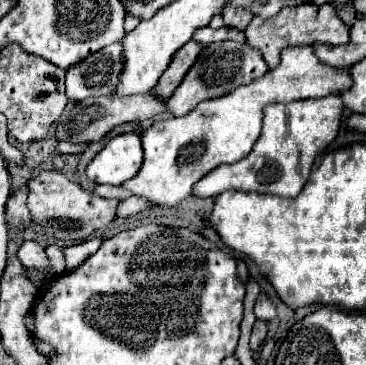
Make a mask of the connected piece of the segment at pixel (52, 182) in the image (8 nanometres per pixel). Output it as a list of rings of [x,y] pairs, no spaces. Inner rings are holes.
[[[42,171],[36,179],[28,181],[28,209],[34,215],[38,227],[54,239],[62,241],[84,241],[96,231],[104,229],[116,219],[116,209],[120,199],[104,199],[86,189],[78,183],[68,181],[60,171]]]

